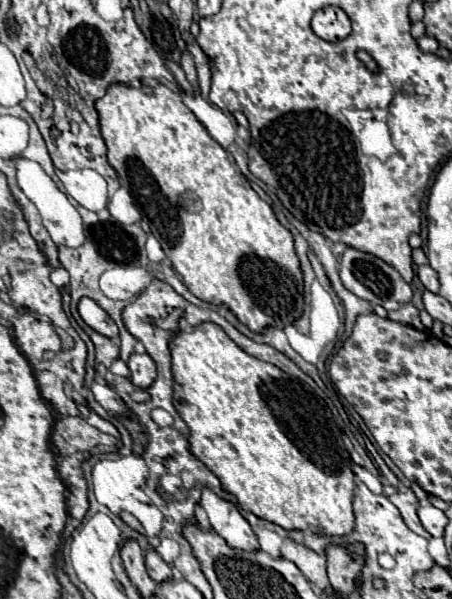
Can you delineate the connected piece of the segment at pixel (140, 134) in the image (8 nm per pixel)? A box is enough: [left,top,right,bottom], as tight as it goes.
[96,85,304,333]

